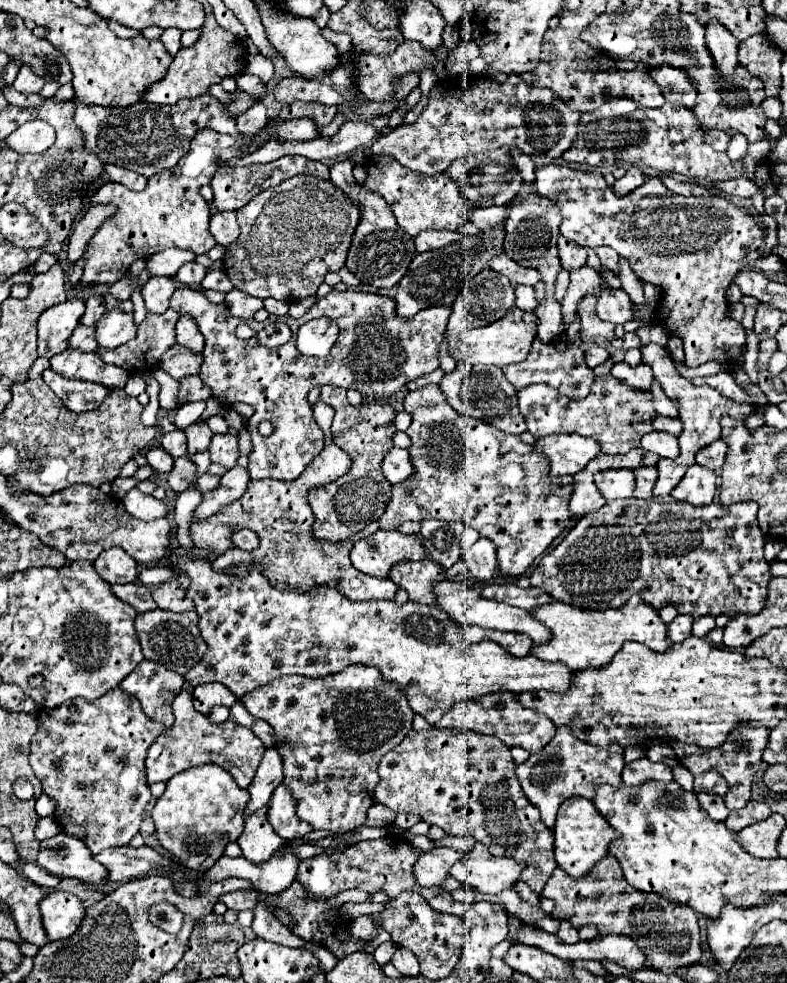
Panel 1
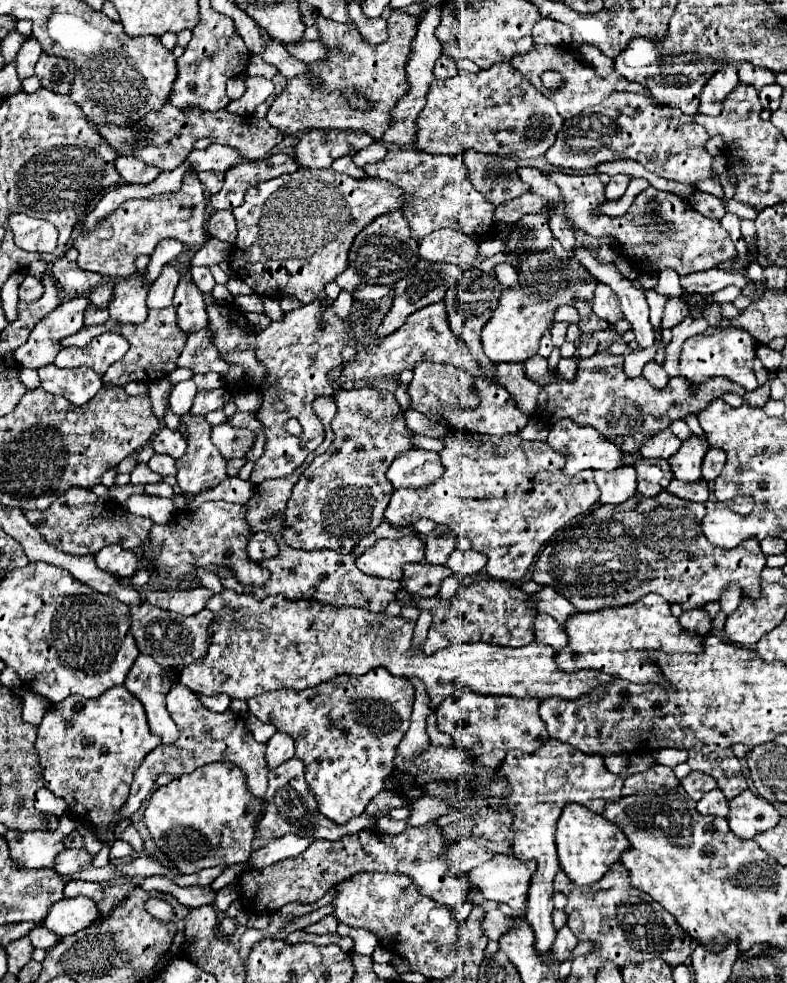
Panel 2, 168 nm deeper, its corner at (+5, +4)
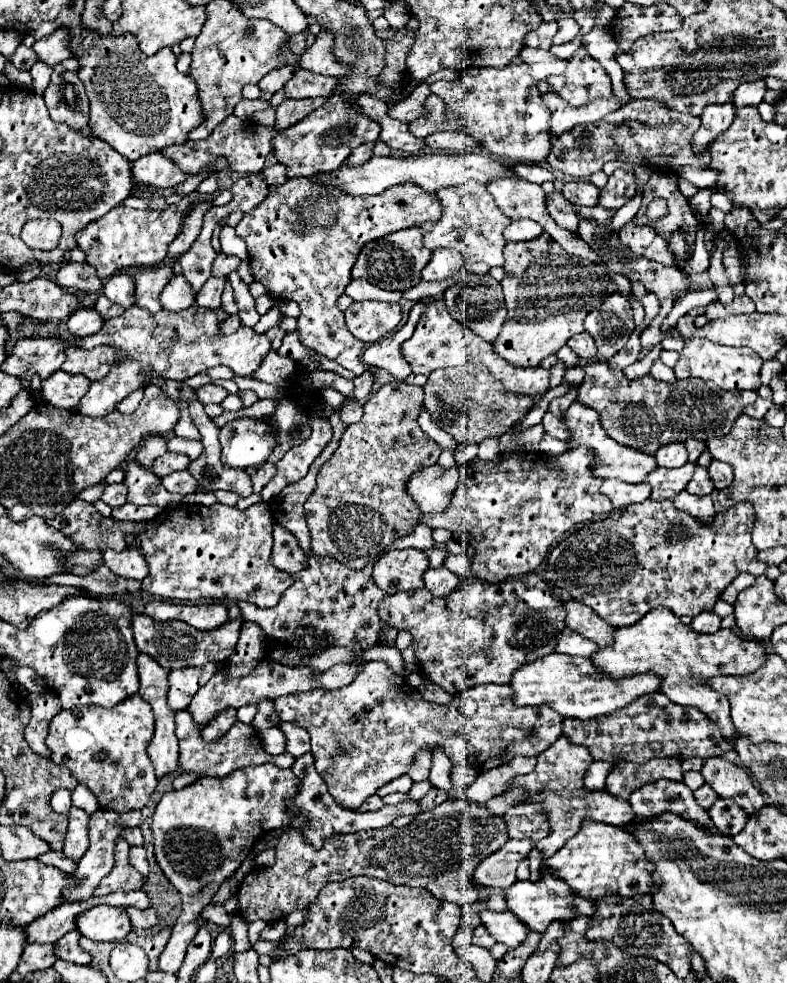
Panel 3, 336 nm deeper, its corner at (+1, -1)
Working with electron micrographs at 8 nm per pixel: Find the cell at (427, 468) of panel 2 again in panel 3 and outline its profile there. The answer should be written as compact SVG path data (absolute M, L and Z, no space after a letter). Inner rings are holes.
M436 464L424 468L412 476L408 482L408 494L416 500L420 510L426 512L442 512L450 506L450 496L454 486L460 482L460 472L456 466L442 472Z

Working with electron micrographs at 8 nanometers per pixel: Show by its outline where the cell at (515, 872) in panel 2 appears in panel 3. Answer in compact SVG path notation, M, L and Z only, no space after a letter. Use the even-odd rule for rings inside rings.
M542 872L542 880L540 882L530 882L530 880L514 882L504 894L506 894L508 910L514 912L518 916L518 920L522 924L526 924L534 932L546 932L548 924L552 924L552 922L568 924L568 922L572 922L578 916L578 910L574 906L572 888L564 880L558 880L552 874L548 874L548 872Z

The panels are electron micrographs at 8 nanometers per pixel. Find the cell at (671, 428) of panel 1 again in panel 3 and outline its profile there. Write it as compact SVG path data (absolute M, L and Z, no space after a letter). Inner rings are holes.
M686 440L684 442L686 448L688 448L688 454L690 454L690 462L696 462L700 458L700 454L706 450L706 442L700 442L700 440Z

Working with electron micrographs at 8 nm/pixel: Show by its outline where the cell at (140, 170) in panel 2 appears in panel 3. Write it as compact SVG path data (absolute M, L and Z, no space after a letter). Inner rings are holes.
M162 152L142 156L132 164L132 172L136 182L158 188L174 188L188 176L188 172L182 172L170 158L164 158Z

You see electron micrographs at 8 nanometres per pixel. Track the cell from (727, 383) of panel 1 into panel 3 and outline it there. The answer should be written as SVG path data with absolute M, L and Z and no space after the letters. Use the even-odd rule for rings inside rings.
M606 362L588 364L584 372L586 372L586 378L578 390L578 400L600 414L600 424L610 438L646 454L654 454L660 446L670 442L686 442L688 438L698 438L706 442L710 440L710 436L726 436L726 432L730 432L730 428L734 426L734 420L742 416L744 406L756 402L758 398L756 392L750 392L750 390L724 392L714 384L706 384L704 380L678 380L674 384L662 384L652 376L626 380L620 370L612 370Z

